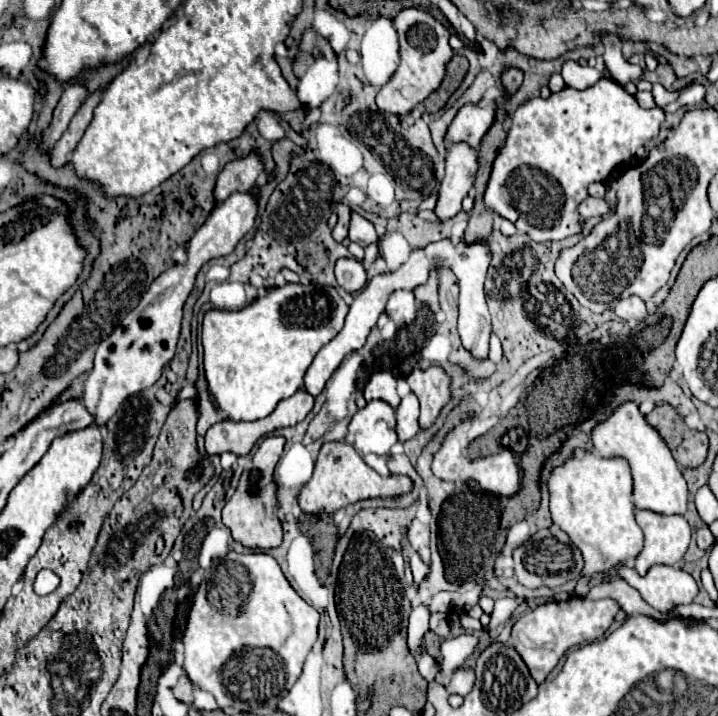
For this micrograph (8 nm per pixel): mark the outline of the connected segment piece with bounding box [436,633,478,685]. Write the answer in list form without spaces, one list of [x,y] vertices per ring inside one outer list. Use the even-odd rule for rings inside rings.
[[[468,633],[460,635],[460,637],[446,639],[442,643],[442,647],[440,647],[444,661],[440,665],[440,673],[438,673],[436,681],[442,683],[442,685],[446,685],[450,681],[452,673],[474,653],[476,643],[478,643],[478,639],[474,635],[468,635]]]

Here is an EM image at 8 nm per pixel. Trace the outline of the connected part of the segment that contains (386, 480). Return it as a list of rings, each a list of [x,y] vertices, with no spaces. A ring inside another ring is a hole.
[[[330,441],[324,443],[316,465],[312,479],[302,487],[298,495],[298,503],[304,513],[334,513],[344,505],[356,503],[360,499],[368,497],[396,497],[400,493],[406,493],[412,489],[412,483],[408,477],[402,475],[390,475],[380,477],[372,467],[368,467],[362,459],[362,455],[346,441]]]

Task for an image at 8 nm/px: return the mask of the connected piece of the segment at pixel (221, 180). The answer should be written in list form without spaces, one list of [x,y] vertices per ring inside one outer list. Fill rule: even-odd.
[[[254,153],[244,159],[236,159],[236,161],[228,163],[220,171],[216,187],[214,187],[216,203],[222,203],[224,199],[228,199],[228,195],[232,195],[236,191],[250,191],[258,179],[260,171],[262,171],[262,161]]]

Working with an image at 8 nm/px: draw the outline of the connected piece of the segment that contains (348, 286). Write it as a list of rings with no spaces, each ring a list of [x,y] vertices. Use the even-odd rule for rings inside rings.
[[[342,257],[336,261],[336,279],[340,289],[354,293],[366,285],[366,269],[360,261]]]

